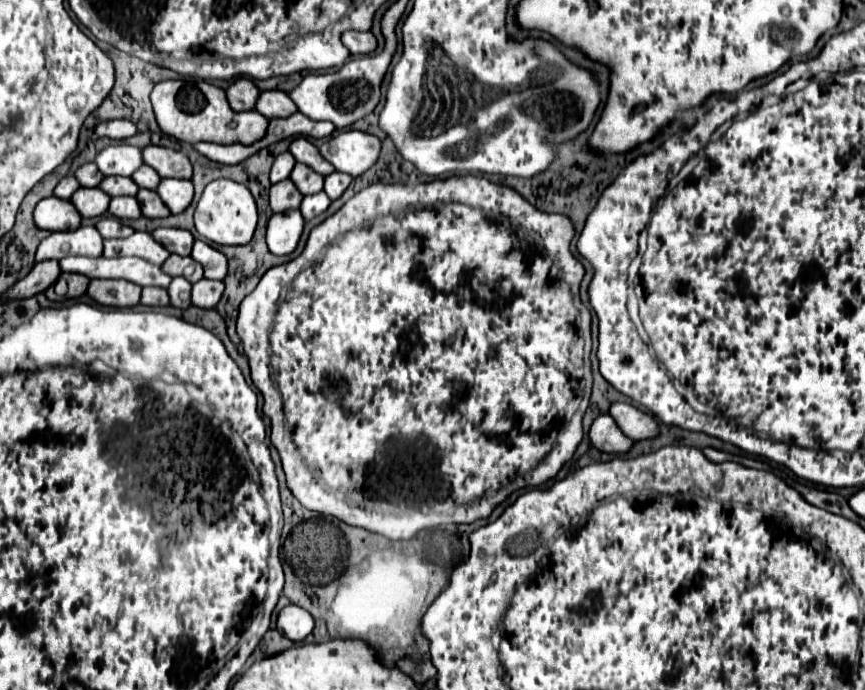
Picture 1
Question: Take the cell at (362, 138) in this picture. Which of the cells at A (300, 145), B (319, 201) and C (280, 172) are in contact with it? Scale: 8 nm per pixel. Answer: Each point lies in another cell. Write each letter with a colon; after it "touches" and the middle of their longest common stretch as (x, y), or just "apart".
A: touches (326, 159)
B: apart
C: apart

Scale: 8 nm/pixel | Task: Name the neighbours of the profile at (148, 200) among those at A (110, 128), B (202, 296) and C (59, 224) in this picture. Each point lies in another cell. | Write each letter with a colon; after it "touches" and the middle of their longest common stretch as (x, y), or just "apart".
A: apart
B: apart
C: apart

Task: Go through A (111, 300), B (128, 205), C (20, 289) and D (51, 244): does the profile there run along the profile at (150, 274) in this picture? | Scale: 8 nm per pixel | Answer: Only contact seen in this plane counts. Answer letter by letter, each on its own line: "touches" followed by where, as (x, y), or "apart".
A: touches (118, 278)
B: apart
C: touches (59, 265)
D: touches (80, 255)

